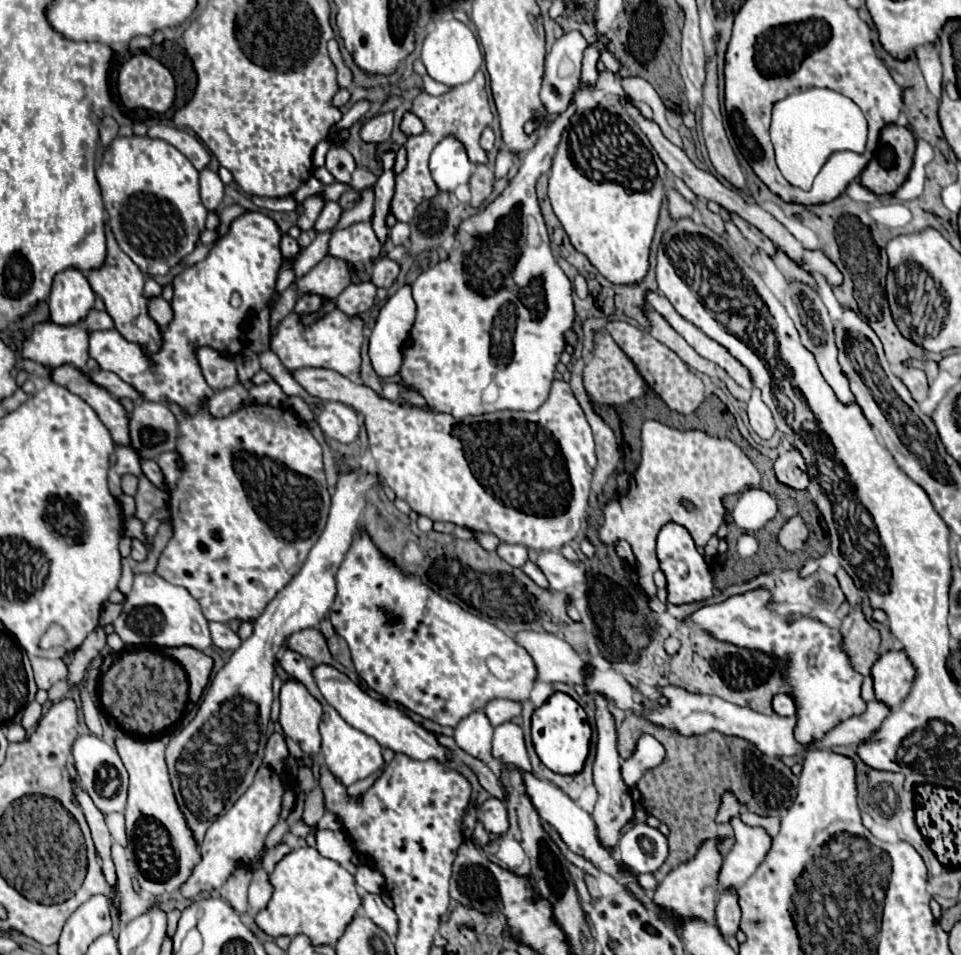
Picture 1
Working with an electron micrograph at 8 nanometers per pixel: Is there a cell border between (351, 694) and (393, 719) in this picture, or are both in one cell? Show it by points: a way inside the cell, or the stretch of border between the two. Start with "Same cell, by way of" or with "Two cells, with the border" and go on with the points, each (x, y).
Same cell, by way of (365, 705), (393, 718)

